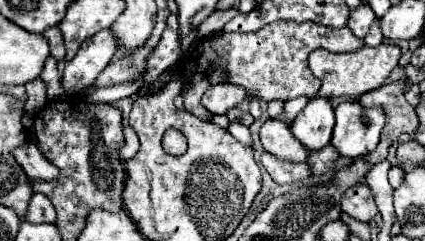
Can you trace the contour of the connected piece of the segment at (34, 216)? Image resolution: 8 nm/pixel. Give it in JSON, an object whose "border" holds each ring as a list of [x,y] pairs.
{"border":[[[36,192],[30,200],[30,206],[28,206],[28,214],[26,214],[26,220],[30,222],[50,222],[54,224],[56,222],[56,210],[50,202],[50,198],[46,198],[44,194]]]}

